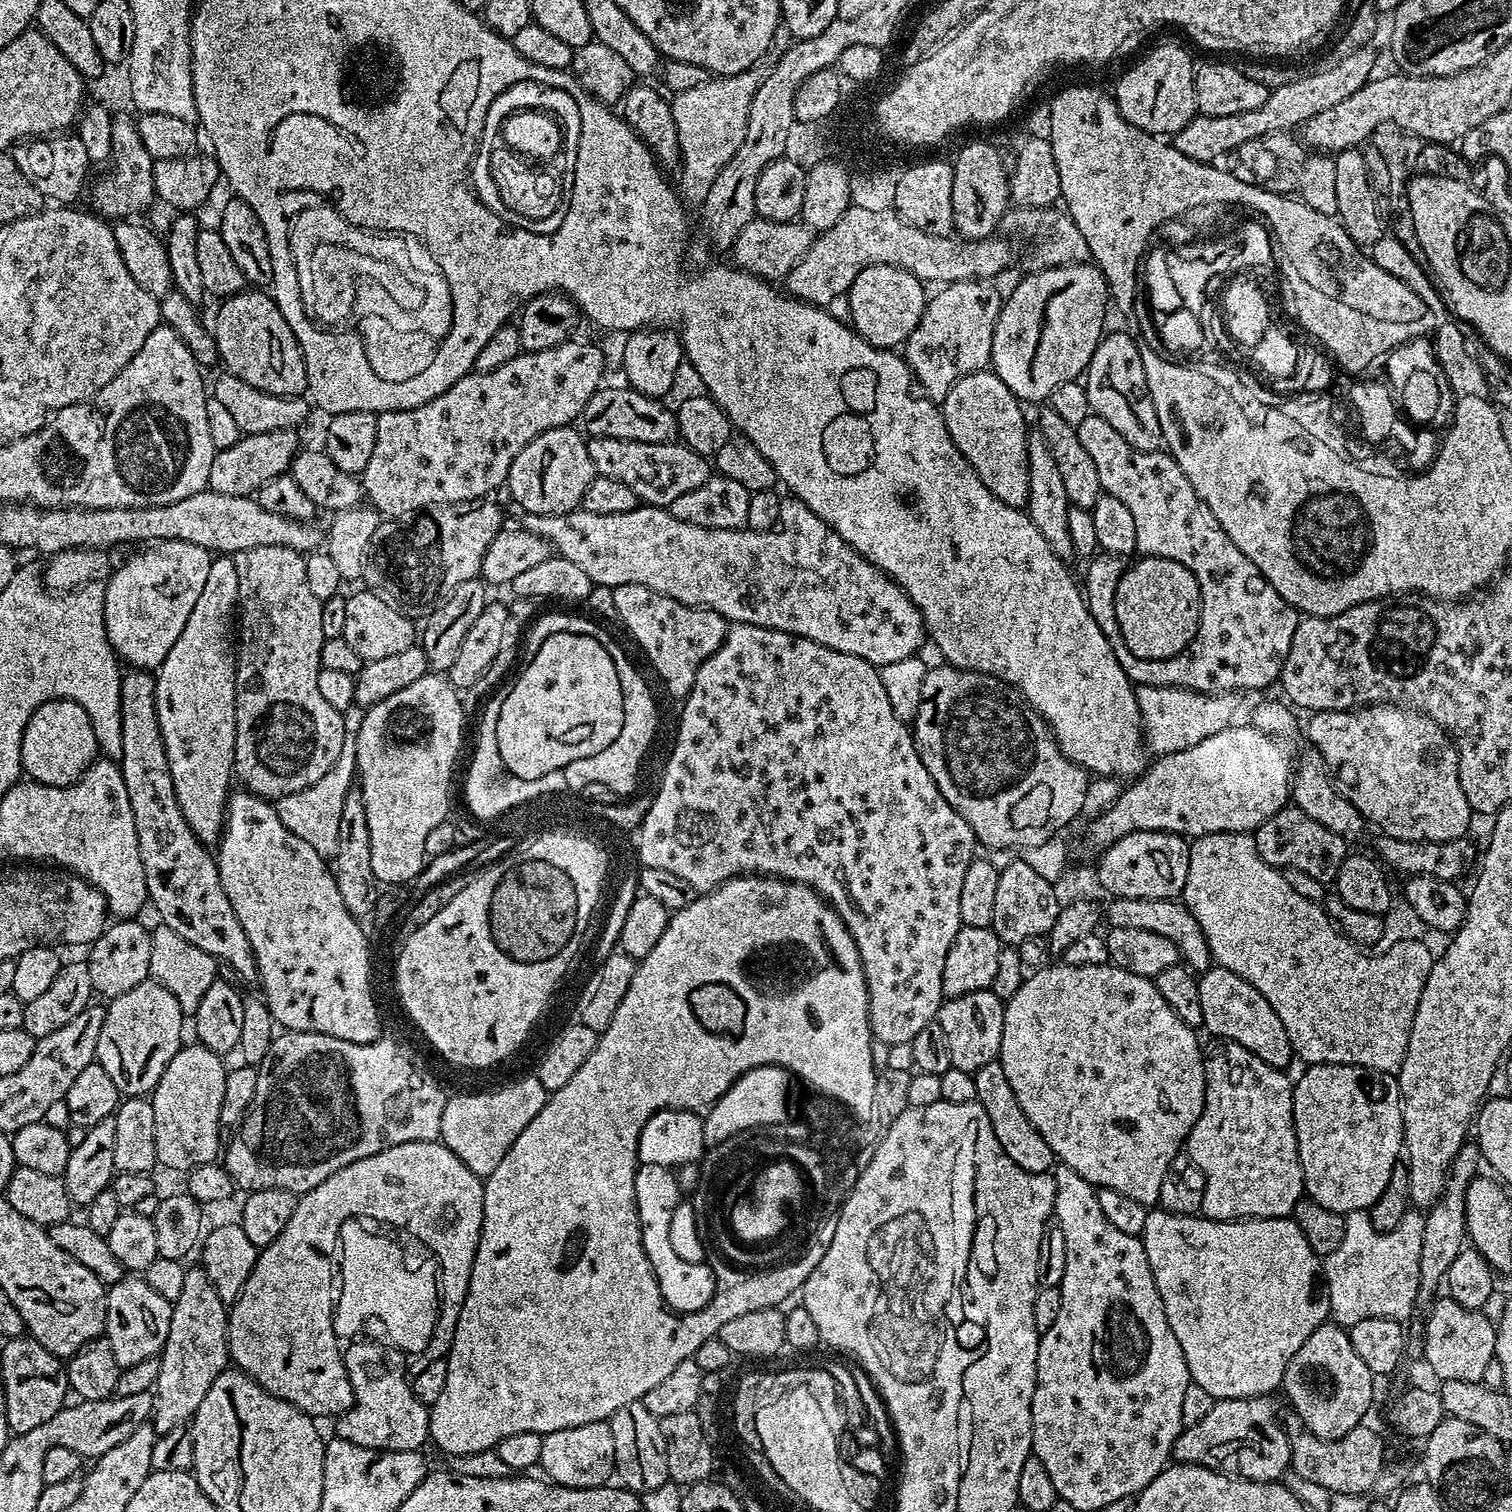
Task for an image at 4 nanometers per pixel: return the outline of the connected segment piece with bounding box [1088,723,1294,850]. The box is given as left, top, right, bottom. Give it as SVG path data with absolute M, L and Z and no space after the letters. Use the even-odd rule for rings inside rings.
M1237 723L1202 738L1198 746L1178 750L1174 754L1156 756L1132 784L1123 789L1118 799L1106 811L1095 817L1088 828L1088 840L1096 850L1108 848L1118 838L1131 832L1175 832L1177 836L1195 838L1219 832L1255 833L1256 827L1290 800L1290 785L1294 775L1294 756L1288 753L1283 739L1249 726Z

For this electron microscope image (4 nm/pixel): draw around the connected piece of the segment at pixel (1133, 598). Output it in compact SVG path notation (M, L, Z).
M1159 554L1137 555L1131 563L1121 575L1116 576L1112 587L1112 616L1115 617L1116 631L1120 632L1125 648L1136 660L1147 664L1174 661L1183 651L1189 651L1199 642L1200 630L1203 627L1203 599L1199 575L1186 570L1182 562L1162 558Z

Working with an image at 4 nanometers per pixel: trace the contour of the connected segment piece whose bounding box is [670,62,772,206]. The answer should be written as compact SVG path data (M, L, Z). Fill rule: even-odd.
M761 62L733 76L710 78L702 82L702 86L694 86L694 90L682 90L671 97L682 165L678 191L689 205L703 205L710 186L714 186L714 178L722 174L722 166L738 154L738 146L742 146L742 138L746 138L750 102L754 102L758 86L762 86L771 69L771 63Z

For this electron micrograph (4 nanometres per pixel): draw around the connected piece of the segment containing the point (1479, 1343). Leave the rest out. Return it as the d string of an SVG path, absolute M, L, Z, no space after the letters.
M1440 1298L1435 1301L1427 1309L1428 1317L1422 1320L1424 1326L1424 1354L1422 1357L1423 1363L1428 1363L1428 1368L1430 1371L1433 1372L1434 1375L1437 1376L1437 1381L1443 1382L1449 1380L1450 1382L1481 1382L1482 1381L1482 1374L1486 1370L1486 1365L1491 1362L1491 1360L1496 1359L1496 1324L1494 1323L1493 1317L1492 1320L1485 1314L1483 1311L1474 1309L1474 1308L1467 1308L1466 1306L1458 1306L1458 1302L1454 1302L1453 1300L1449 1300L1447 1298Z

